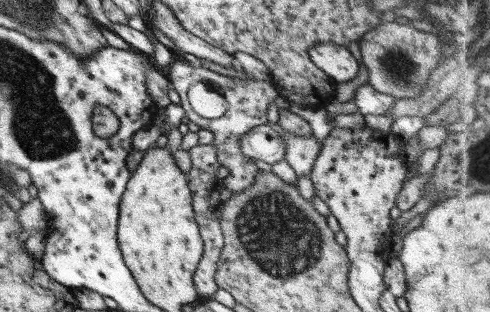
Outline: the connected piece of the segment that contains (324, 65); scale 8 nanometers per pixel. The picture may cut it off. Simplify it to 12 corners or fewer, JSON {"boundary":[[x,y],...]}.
{"boundary":[[317,42],[310,61],[337,84],[358,74],[346,45]]}

